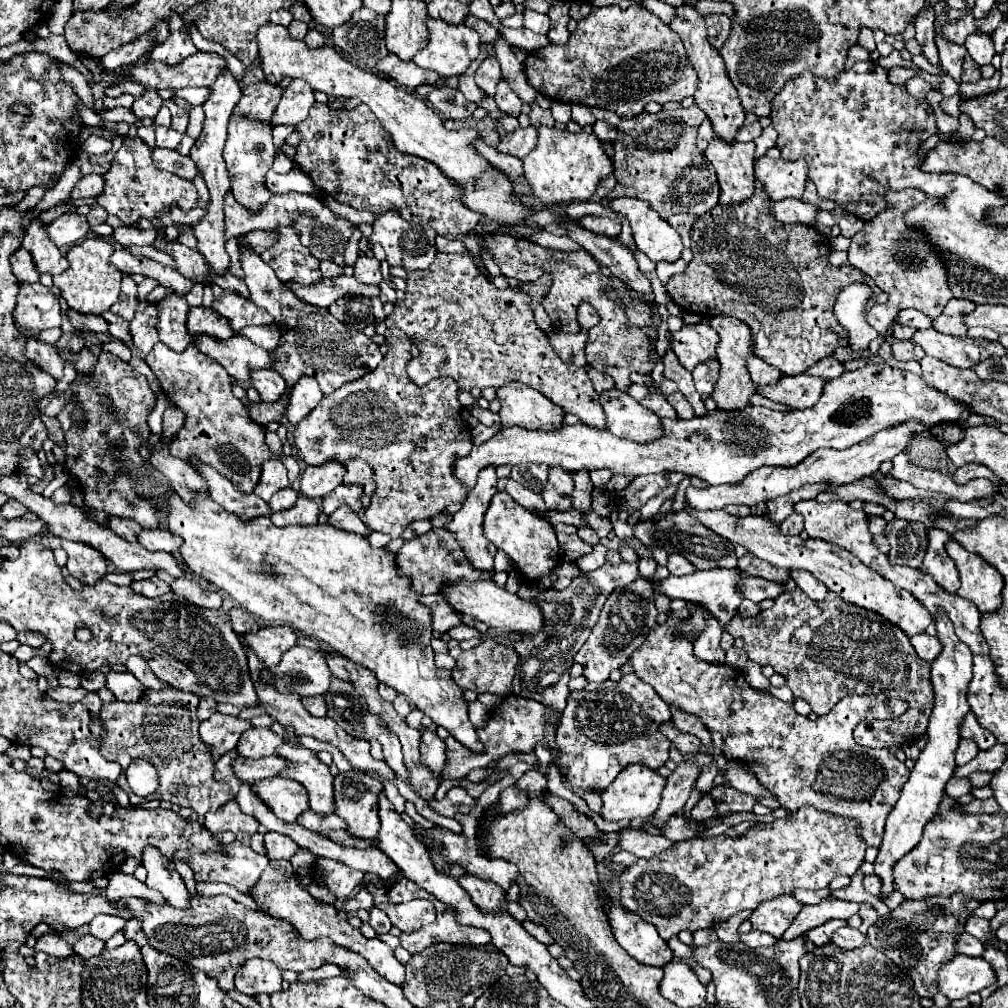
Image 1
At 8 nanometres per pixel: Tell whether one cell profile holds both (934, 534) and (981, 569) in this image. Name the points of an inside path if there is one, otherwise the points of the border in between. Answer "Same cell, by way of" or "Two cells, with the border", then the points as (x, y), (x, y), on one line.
Two cells, with the border (953, 537), (945, 544), (945, 548), (951, 560), (955, 562), (960, 576), (960, 588), (957, 593)

